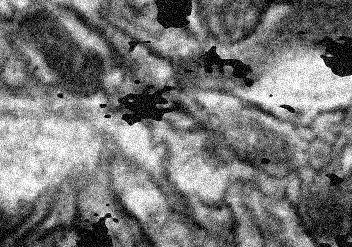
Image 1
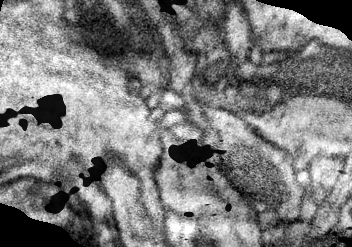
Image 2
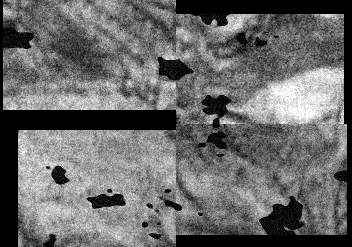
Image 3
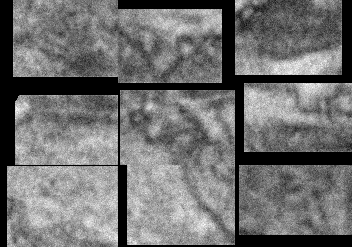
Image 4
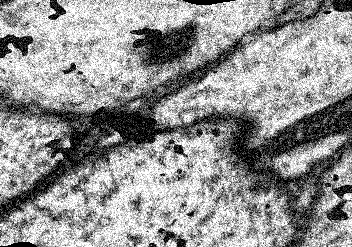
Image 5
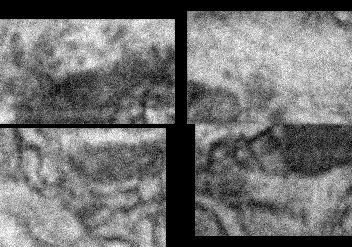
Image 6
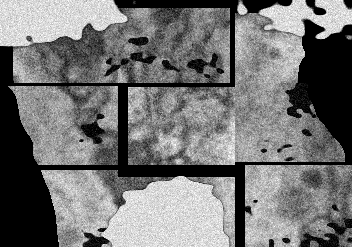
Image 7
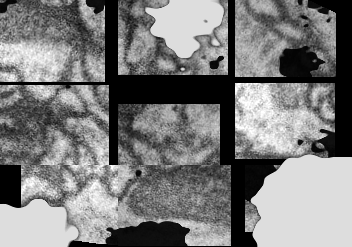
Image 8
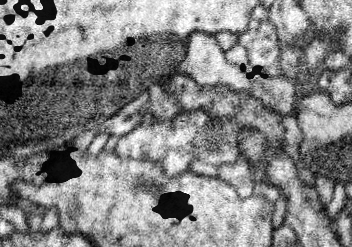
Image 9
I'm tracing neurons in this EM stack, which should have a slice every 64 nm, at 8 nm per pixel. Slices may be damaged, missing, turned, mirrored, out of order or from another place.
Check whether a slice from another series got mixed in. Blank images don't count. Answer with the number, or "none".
5

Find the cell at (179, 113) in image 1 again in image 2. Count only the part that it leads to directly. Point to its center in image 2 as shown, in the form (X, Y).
(189, 133)

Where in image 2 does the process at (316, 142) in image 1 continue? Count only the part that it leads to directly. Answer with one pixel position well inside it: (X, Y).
(309, 208)

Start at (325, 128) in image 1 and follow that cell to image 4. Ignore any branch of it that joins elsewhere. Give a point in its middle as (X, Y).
(346, 103)

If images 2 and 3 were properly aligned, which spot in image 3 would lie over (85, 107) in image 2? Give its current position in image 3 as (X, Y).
(105, 147)

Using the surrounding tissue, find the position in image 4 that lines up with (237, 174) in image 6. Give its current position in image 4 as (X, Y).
(209, 70)

